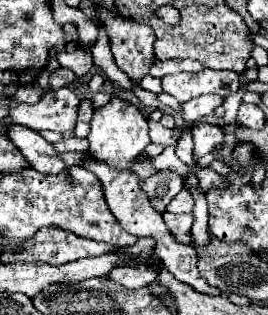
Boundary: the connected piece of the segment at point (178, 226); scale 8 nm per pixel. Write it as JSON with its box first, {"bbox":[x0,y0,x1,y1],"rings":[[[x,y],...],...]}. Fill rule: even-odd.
{"bbox":[163,213,193,243],"rings":[[[163,213],[165,223],[169,225],[169,231],[177,237],[177,241],[181,243],[189,243],[189,229],[193,225],[193,213],[183,213],[183,215],[175,215],[175,213]]]}

